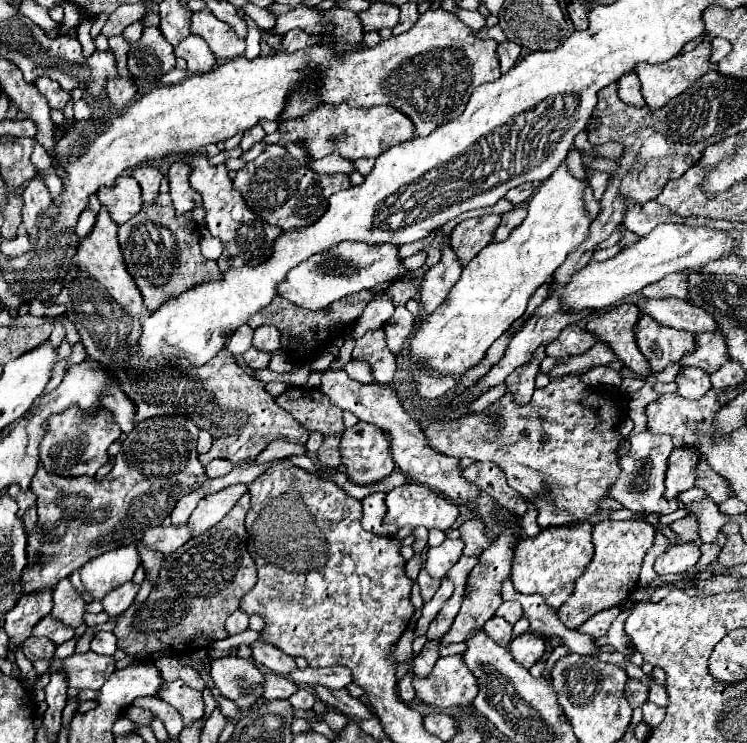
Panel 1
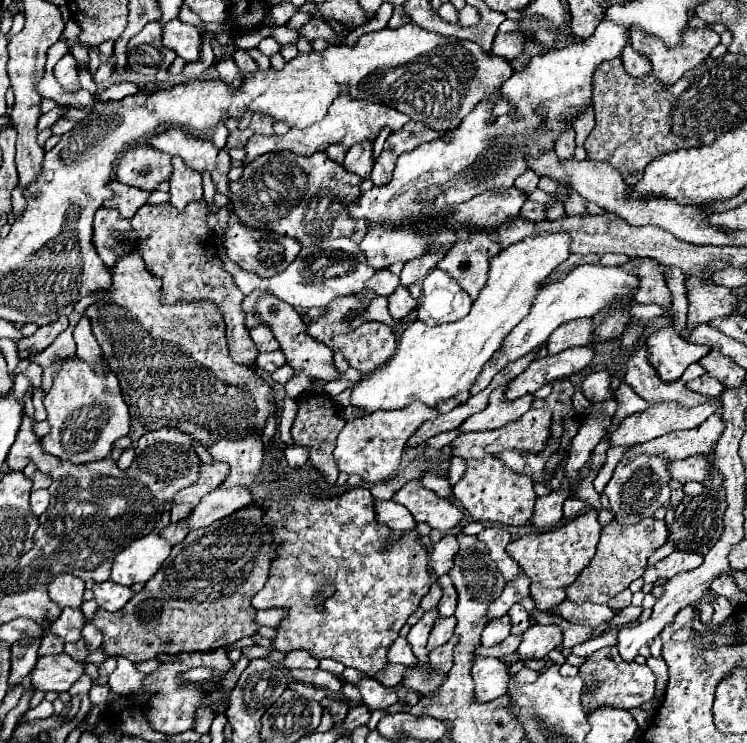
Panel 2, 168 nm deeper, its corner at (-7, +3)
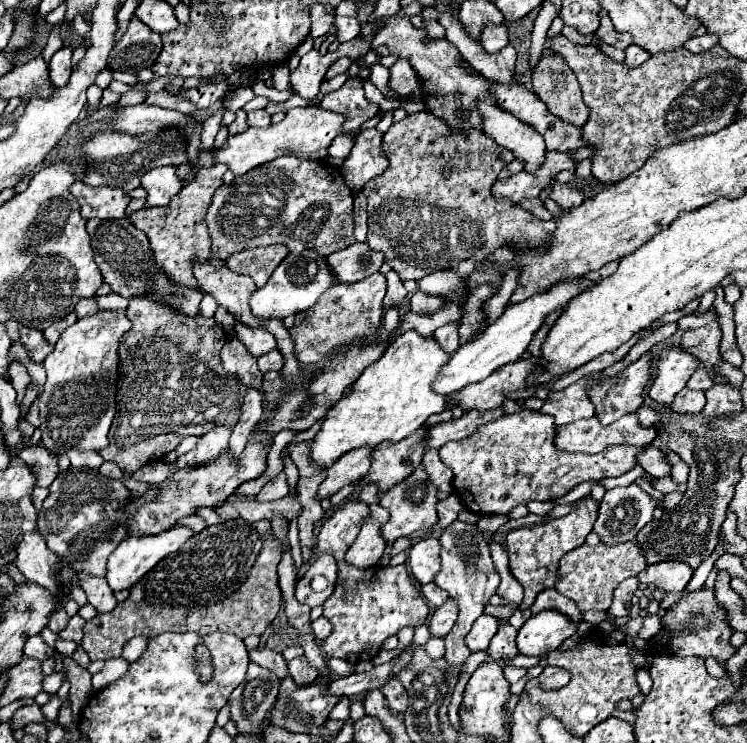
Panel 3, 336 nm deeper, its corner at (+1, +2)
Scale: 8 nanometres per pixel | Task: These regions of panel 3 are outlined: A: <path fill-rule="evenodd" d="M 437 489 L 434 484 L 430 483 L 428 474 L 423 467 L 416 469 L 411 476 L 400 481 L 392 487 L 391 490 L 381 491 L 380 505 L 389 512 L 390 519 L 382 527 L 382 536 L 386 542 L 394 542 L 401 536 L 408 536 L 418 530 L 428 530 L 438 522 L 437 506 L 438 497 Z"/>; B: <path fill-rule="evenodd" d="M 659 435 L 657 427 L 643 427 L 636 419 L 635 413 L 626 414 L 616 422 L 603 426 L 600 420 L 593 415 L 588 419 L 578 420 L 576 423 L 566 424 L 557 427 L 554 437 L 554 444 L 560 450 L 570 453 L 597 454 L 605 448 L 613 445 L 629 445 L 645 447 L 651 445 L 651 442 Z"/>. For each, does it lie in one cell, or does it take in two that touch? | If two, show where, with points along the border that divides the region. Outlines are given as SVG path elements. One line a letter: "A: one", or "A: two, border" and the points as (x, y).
A: one
B: one

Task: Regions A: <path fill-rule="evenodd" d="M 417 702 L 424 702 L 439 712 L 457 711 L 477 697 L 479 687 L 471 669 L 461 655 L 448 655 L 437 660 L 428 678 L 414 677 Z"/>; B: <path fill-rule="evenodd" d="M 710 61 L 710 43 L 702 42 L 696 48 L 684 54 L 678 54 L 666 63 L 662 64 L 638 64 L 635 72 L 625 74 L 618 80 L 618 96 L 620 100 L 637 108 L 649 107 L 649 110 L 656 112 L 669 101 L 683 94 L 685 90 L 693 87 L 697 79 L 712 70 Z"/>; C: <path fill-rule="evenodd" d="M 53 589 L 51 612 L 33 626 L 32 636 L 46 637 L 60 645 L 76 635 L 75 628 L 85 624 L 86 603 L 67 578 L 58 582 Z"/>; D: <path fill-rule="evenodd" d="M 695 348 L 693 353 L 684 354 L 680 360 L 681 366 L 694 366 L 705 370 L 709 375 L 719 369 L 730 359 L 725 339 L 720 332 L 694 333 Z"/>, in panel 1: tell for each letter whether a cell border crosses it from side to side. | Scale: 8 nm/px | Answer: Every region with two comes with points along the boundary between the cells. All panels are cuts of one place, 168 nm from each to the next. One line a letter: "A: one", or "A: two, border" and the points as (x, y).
A: one
B: two, border (635, 72), (640, 82), (640, 91), (646, 106)
C: two, border (50, 613), (64, 625), (74, 630)
D: one

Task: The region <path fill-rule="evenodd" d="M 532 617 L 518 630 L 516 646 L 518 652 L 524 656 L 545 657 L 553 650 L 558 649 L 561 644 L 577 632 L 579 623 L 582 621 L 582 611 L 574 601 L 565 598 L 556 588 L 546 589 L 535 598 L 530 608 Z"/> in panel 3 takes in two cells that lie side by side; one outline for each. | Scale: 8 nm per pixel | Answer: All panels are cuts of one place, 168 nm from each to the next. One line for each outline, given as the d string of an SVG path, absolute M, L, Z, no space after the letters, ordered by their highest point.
M550 588L540 592L530 608L530 611L532 611L531 614L534 616L543 612L543 610L560 612L560 614L570 619L573 623L580 623L583 619L582 611L578 609L574 601L565 598L556 588Z
M543 610L532 615L518 630L516 646L524 656L545 657L577 632L579 623L573 623L560 612Z

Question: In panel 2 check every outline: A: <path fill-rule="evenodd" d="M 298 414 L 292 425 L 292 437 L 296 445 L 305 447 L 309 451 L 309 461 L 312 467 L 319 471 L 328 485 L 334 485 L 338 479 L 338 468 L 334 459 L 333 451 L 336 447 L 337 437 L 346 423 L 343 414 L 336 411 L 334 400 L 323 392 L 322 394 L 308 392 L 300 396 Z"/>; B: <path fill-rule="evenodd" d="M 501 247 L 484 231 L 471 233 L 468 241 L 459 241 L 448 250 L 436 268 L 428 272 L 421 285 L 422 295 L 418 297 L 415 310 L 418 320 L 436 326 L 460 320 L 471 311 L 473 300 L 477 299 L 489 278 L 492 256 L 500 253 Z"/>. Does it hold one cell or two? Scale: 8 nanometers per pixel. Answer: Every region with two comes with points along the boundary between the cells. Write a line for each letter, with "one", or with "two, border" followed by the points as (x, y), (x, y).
A: one
B: two, border (436, 268), (446, 271), (472, 300)

